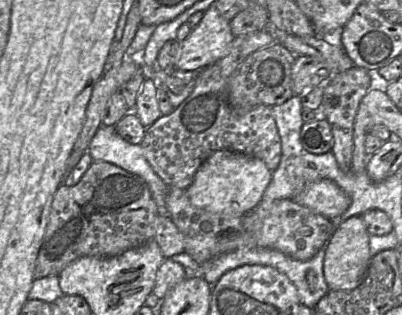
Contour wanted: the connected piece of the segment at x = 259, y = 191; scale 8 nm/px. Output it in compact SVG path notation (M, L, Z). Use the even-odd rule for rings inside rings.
M218 150L212 153L195 173L192 184L186 189L191 204L212 213L239 216L256 207L272 179L272 172L263 161L230 150Z

